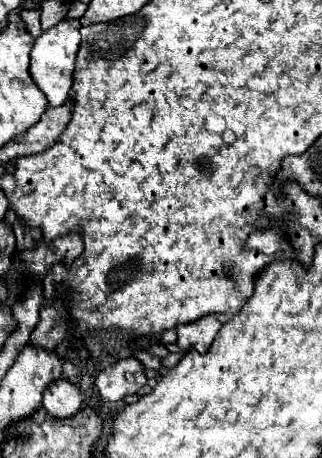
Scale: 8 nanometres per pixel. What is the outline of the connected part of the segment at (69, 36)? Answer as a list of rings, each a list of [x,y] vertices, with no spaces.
[[[80,19],[60,21],[58,25],[54,25],[52,29],[48,29],[46,33],[42,33],[36,39],[34,49],[30,53],[30,75],[36,81],[36,85],[44,91],[44,95],[48,97],[52,107],[62,105],[70,95],[72,71],[74,71],[74,63],[76,63],[78,45],[80,45],[80,27],[82,27]]]

